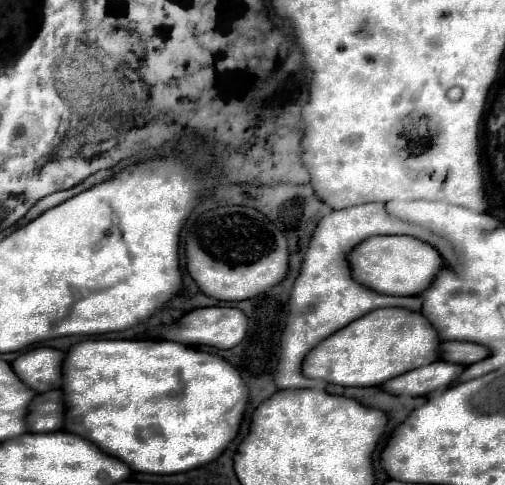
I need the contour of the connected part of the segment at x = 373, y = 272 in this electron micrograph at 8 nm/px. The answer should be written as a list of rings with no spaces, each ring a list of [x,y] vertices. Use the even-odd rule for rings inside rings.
[[[409,235],[369,237],[347,253],[347,263],[351,277],[357,283],[385,295],[417,295],[427,283],[431,283],[431,275],[443,267],[443,259],[431,245]]]

